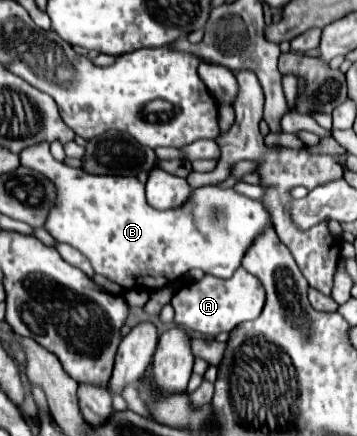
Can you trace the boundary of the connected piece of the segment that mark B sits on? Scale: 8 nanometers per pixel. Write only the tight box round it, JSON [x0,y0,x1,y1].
[20,145,270,289]

